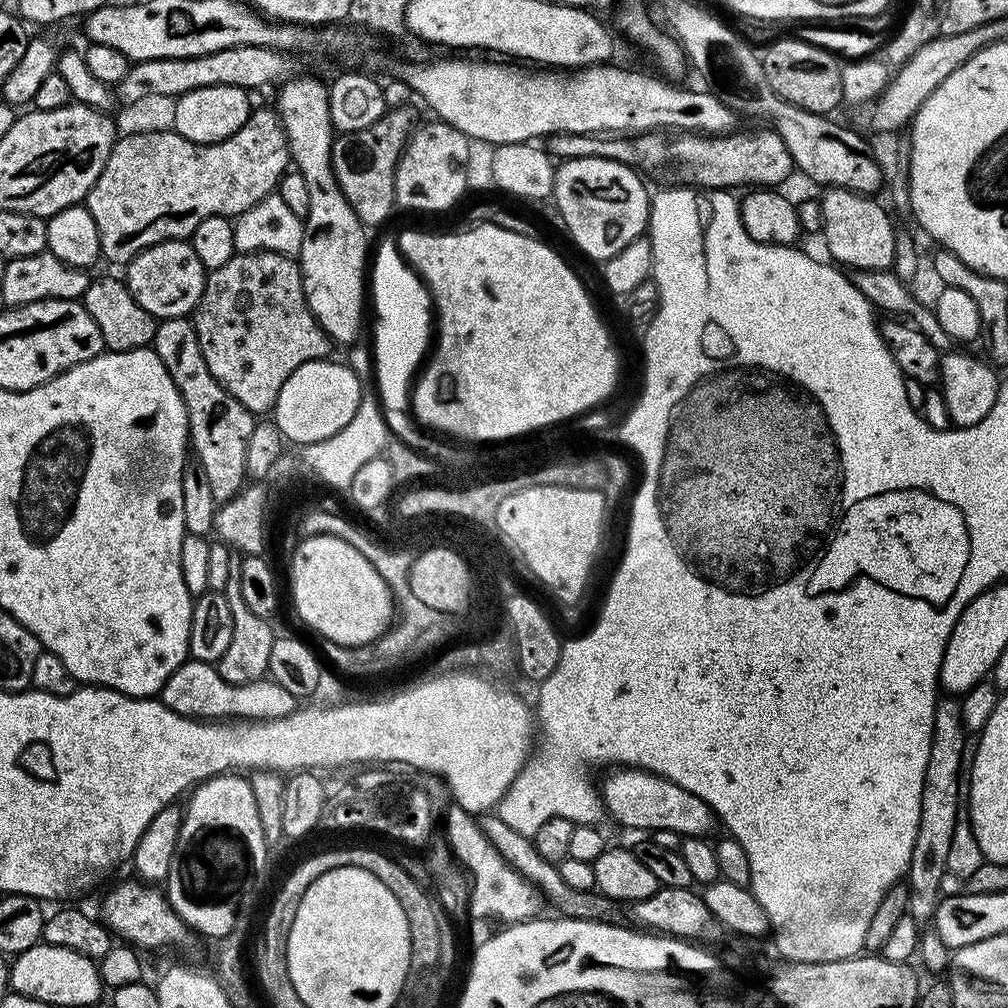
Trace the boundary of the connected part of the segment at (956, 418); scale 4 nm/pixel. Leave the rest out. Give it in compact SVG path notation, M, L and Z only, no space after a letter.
M944 346L938 354L938 381L940 380L940 410L947 427L953 430L969 428L990 410L994 410L996 400L1000 397L1001 379L998 370L990 366L990 362L979 353L972 354L971 349L958 346Z

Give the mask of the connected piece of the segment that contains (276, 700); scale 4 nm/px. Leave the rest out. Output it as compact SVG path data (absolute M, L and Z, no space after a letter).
M189 662L170 682L162 702L180 716L191 718L237 718L254 722L276 721L288 718L298 709L298 697L290 694L282 682L270 674L246 680L231 680L210 664Z

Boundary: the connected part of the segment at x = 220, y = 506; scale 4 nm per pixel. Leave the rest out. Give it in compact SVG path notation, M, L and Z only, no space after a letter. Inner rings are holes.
M168 322L162 328L162 355L164 364L170 366L170 374L174 374L176 384L182 386L182 394L186 396L188 408L192 411L192 452L191 459L194 461L194 468L200 472L199 479L206 482L206 490L210 490L210 498L214 502L217 510L224 510L224 507L242 492L240 487L240 479L242 478L242 458L246 451L246 438L250 438L250 430L252 429L253 417L248 415L246 410L242 410L242 406L238 406L238 402L234 402L230 398L230 394L226 394L226 390L222 390L222 386L218 386L218 382L214 382L214 378L210 378L210 373L206 371L206 366L202 362L202 358L196 352L196 343L194 342L194 330L191 323L188 322Z

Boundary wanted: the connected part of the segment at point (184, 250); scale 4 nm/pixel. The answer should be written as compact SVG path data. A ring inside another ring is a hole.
M187 243L165 244L163 248L154 248L151 252L144 253L127 273L128 281L132 284L134 294L142 303L154 310L162 318L188 318L198 306L204 293L206 273L202 262L198 262L198 254Z

